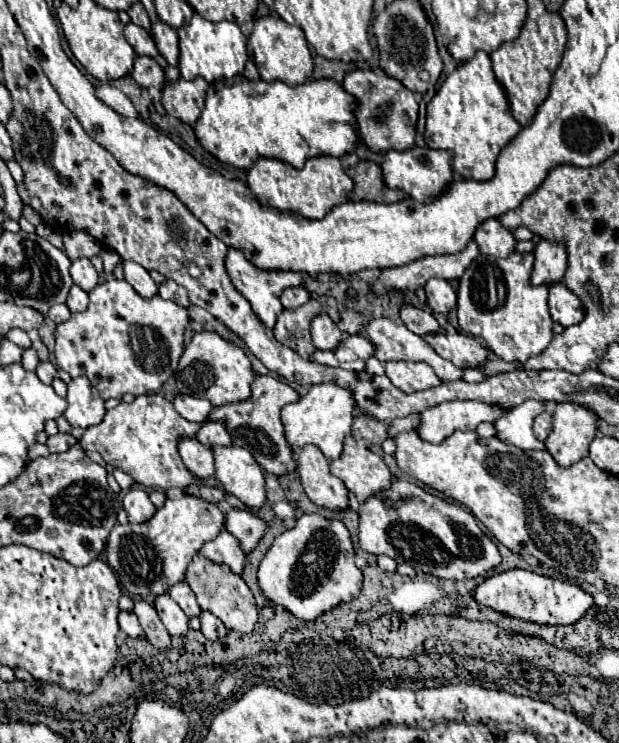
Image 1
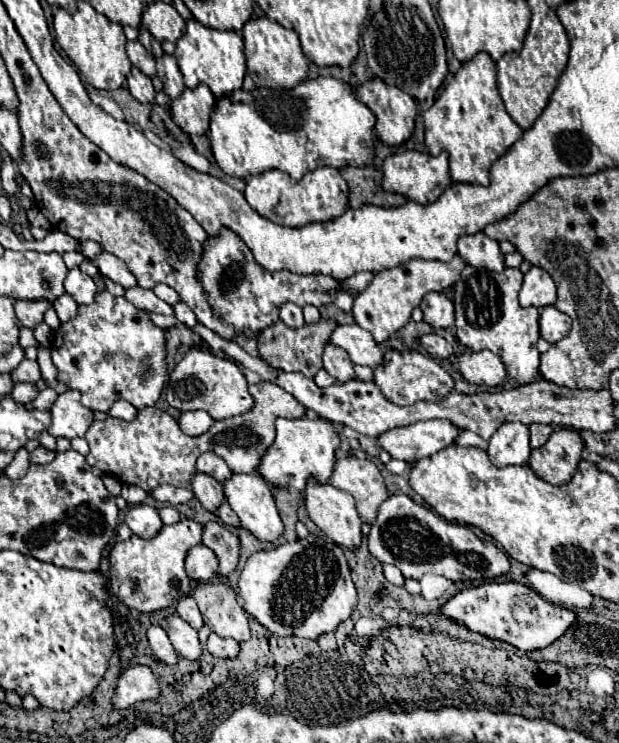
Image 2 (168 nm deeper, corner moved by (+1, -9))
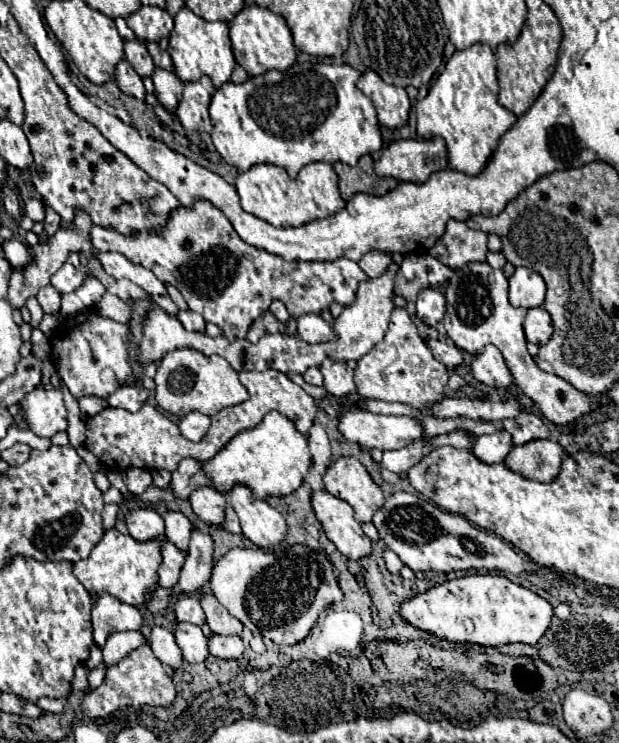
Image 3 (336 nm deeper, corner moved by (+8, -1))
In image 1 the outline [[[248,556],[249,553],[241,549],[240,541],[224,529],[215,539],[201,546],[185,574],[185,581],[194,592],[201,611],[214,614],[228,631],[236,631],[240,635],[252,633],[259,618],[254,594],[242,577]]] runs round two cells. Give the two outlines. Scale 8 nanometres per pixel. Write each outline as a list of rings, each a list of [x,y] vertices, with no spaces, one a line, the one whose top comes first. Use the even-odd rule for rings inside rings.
[[[226,529],[215,539],[203,544],[199,552],[216,564],[229,566],[232,572],[241,576],[249,556],[249,553],[244,553],[244,549],[241,549],[240,541]]]
[[[198,551],[186,570],[185,581],[194,592],[201,611],[214,614],[224,623],[228,631],[236,631],[240,635],[247,635],[255,629],[259,613],[254,594],[244,582],[243,577],[232,572],[229,566],[216,564]]]

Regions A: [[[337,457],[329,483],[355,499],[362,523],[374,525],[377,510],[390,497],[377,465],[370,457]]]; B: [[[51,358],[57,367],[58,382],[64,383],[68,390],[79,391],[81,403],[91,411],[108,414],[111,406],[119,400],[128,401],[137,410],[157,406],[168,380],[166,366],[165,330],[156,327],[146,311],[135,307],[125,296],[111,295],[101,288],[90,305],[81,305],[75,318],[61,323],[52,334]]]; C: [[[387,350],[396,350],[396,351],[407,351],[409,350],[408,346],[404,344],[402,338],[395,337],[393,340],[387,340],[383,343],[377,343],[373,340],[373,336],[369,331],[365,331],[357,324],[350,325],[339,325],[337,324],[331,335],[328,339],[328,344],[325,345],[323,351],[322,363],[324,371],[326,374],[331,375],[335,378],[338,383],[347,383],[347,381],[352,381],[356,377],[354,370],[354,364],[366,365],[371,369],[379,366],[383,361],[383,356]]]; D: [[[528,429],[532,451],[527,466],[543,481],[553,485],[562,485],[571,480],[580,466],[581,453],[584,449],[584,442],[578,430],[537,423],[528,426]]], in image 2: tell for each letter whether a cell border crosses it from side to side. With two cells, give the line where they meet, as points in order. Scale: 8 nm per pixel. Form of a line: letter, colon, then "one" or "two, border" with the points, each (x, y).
A: one
B: one
C: two, border (328, 344), (334, 344), (342, 348), (348, 354), (348, 358), (353, 364)
D: two, border (555, 427), (542, 445), (532, 449)

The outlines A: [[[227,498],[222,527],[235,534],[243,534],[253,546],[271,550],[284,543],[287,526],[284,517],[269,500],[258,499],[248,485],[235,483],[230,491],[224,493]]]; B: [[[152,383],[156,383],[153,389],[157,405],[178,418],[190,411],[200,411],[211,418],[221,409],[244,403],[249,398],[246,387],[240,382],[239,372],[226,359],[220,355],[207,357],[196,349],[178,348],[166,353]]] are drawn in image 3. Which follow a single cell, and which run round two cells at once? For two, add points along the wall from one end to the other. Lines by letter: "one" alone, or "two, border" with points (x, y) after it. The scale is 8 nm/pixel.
A: two, border (228, 502), (238, 517), (240, 530), (243, 533)
B: one

